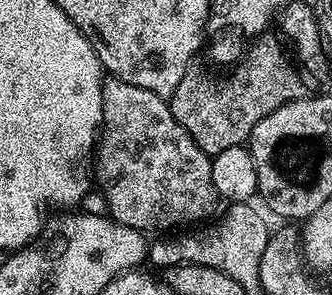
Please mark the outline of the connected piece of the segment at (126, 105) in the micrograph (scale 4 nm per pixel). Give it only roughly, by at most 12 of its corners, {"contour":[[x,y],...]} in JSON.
{"contour":[[106,76],[95,185],[142,231],[204,222],[211,157],[168,100]]}

